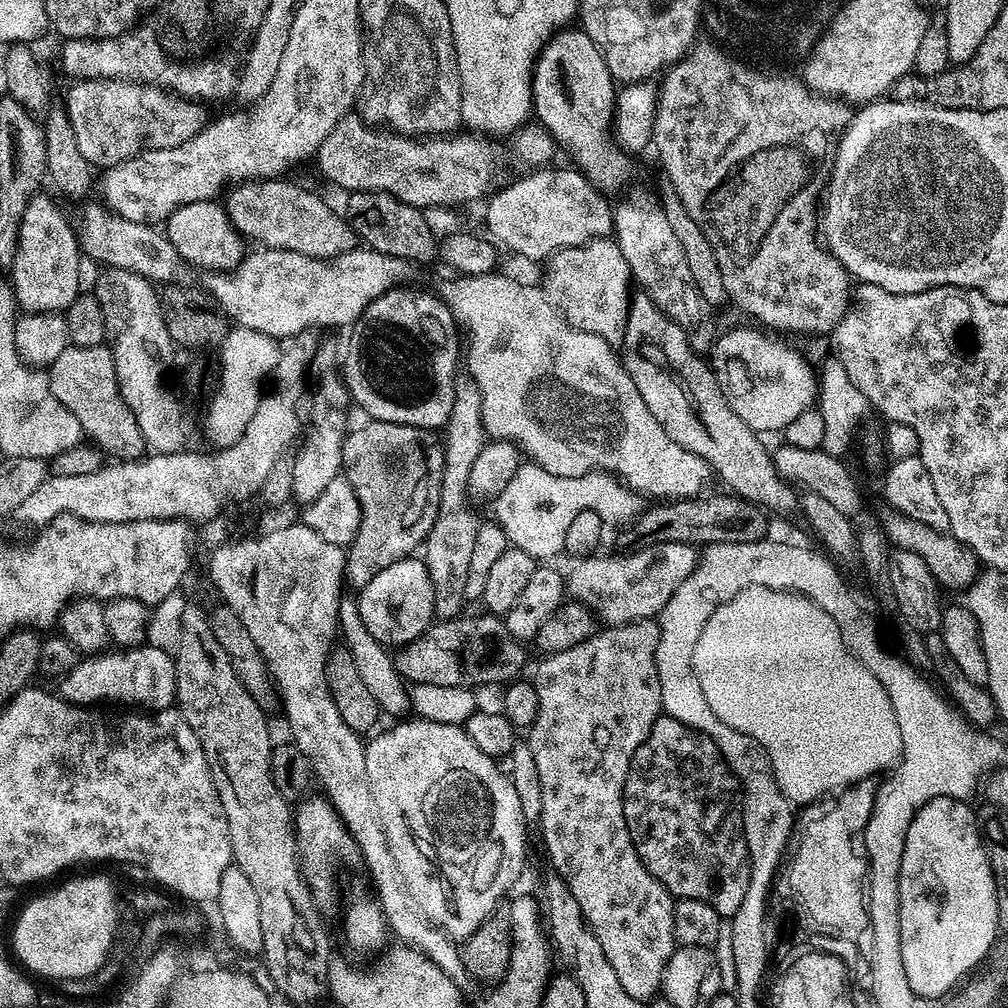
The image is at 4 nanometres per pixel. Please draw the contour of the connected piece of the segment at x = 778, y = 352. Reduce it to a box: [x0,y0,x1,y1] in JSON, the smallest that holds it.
[710,327,818,434]

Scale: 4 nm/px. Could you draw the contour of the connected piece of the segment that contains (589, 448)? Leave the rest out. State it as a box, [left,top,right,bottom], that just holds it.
[438,271,713,502]

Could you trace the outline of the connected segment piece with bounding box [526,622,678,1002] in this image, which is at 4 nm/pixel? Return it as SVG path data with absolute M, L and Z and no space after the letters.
M641 622L638 624L617 624L615 626L605 627L603 630L597 631L596 635L586 638L586 642L578 642L578 646L570 646L570 650L562 650L561 652L555 652L549 656L544 656L542 662L536 668L536 676L534 675L534 683L538 690L538 718L534 718L532 727L527 729L526 739L530 746L530 754L534 754L534 763L538 770L538 782L542 782L542 814L540 815L540 822L538 825L538 831L544 835L544 848L548 851L548 860L552 863L552 870L555 875L563 878L566 882L566 886L570 890L570 894L574 894L575 901L578 902L578 906L582 910L582 914L586 918L586 922L592 927L592 933L594 938L598 938L598 942L602 945L602 950L606 953L607 960L610 961L610 966L614 966L614 974L618 974L618 982L622 982L622 990L626 990L626 994L630 994L630 998L635 1000L642 1000L645 1002L651 1002L657 999L658 993L661 991L660 983L664 977L664 971L666 970L666 962L670 962L673 952L676 951L678 945L674 938L674 897L669 894L662 886L662 882L658 882L658 878L654 878L646 870L646 866L638 858L638 850L634 850L634 842L630 838L630 830L626 826L626 818L624 817L624 787L626 786L626 774L630 770L630 762L634 758L634 754L638 750L638 746L642 746L642 742L646 742L646 738L650 734L650 730L654 726L654 722L662 715L662 709L660 707L660 683L658 682L658 666L656 665L656 647L658 646L658 638L660 637L660 626L656 622Z

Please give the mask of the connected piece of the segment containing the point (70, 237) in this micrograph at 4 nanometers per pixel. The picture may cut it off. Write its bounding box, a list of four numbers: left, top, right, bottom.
[10,194,82,313]

